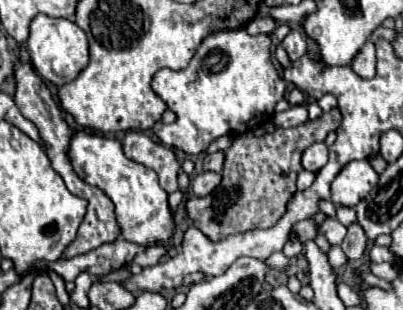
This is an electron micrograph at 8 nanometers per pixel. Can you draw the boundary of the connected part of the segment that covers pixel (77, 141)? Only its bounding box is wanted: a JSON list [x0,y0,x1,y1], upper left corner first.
[67,131,175,245]

